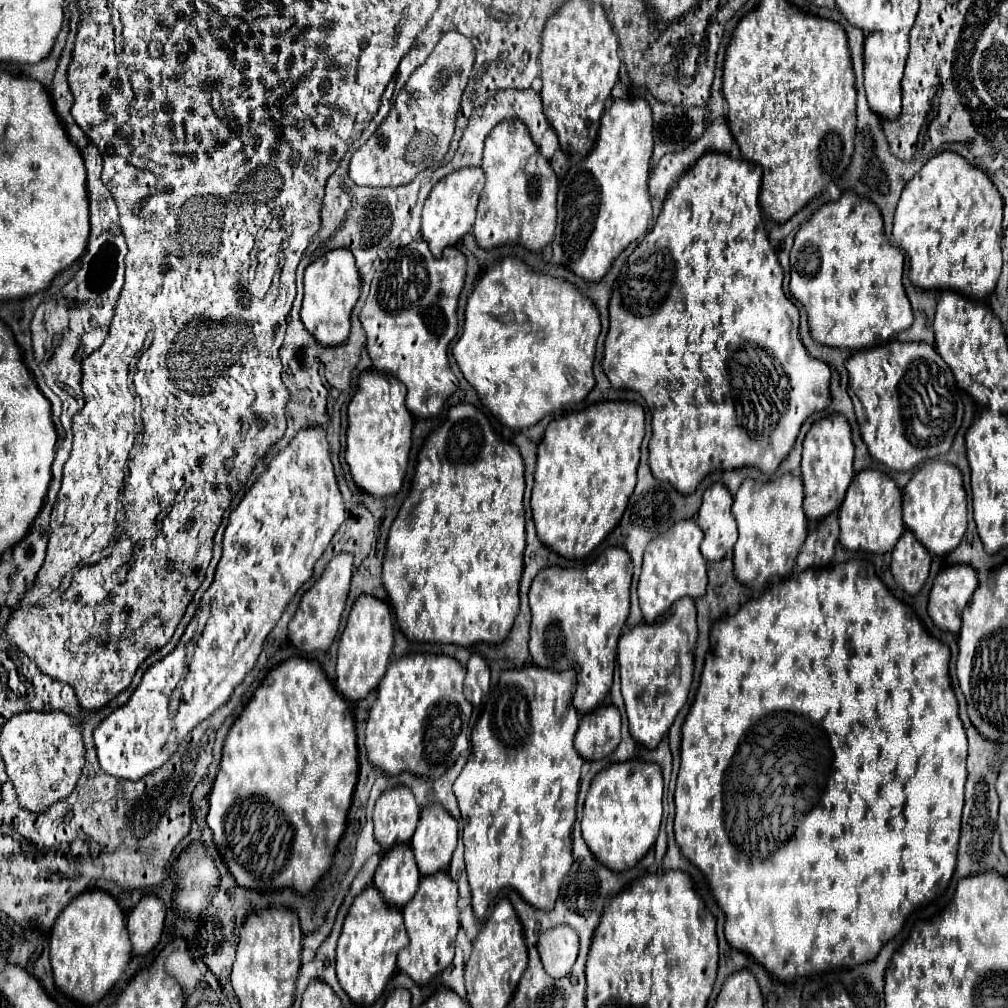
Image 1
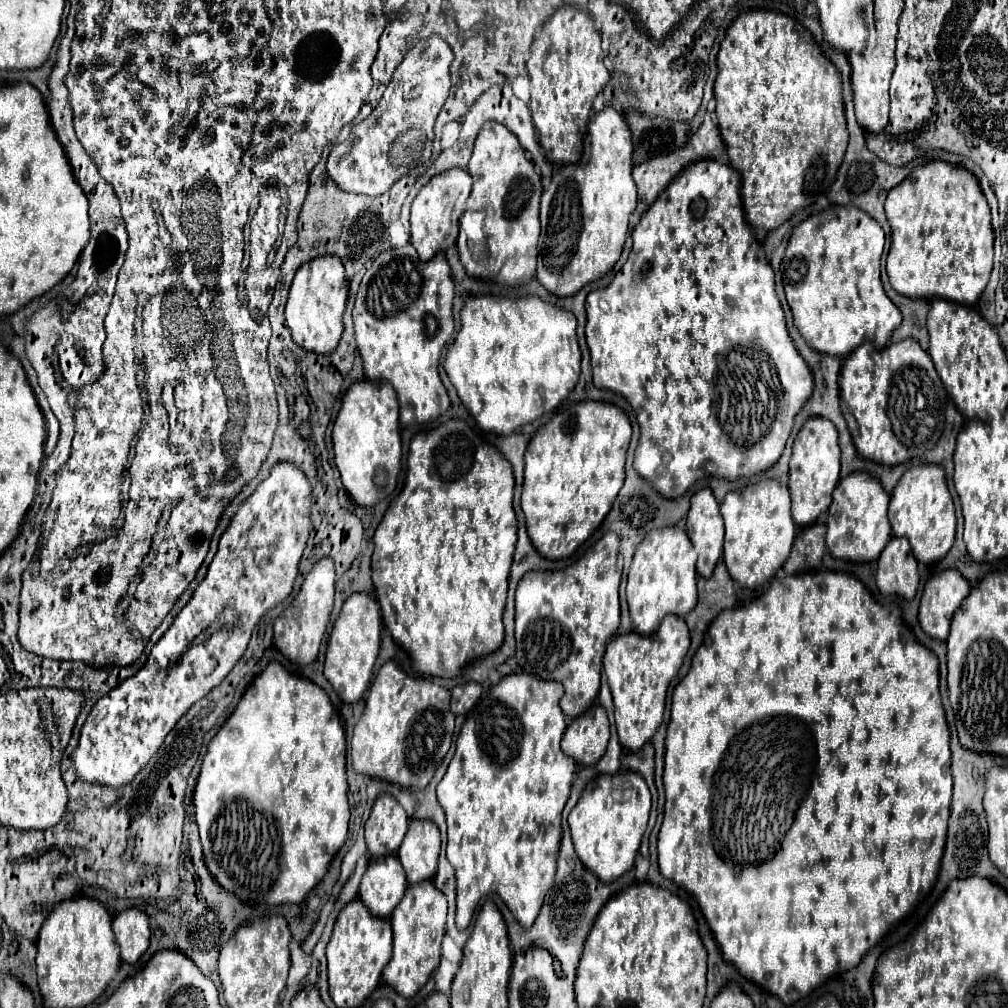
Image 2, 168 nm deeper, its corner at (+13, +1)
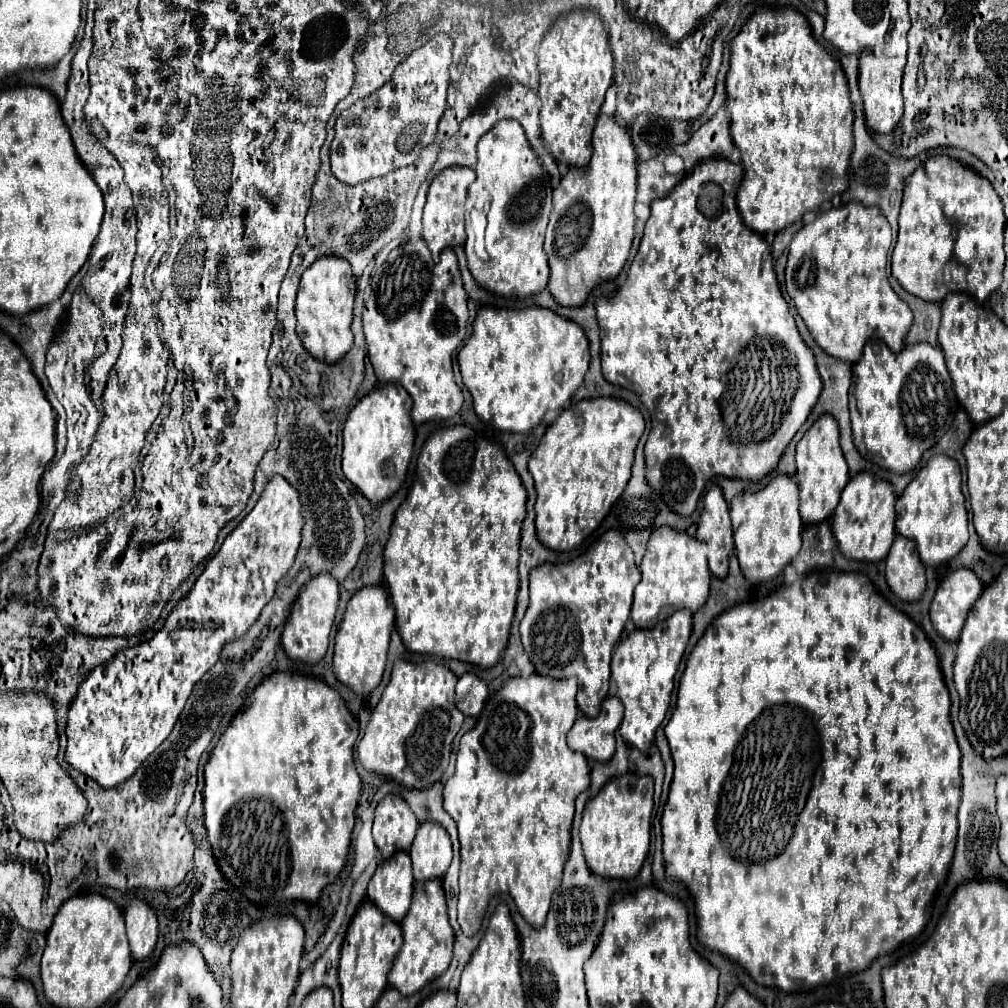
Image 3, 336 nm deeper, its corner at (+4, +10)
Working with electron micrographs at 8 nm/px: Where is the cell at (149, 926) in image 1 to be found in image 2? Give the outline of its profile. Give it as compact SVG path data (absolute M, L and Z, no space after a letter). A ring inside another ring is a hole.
M128 908L114 918L112 928L120 944L120 958L128 964L134 964L148 948L150 940L148 916L140 908Z

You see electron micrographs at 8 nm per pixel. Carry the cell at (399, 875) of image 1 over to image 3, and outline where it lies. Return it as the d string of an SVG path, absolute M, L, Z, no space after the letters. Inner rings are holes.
M395 853L395 857L383 861L367 889L367 897L379 911L391 917L395 923L407 915L413 895L413 873L409 853Z

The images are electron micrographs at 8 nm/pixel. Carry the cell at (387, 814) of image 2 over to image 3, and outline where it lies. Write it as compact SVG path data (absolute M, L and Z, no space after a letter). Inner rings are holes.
M387 795L377 805L373 821L373 839L383 859L389 859L399 851L409 851L417 827L419 821L403 797Z

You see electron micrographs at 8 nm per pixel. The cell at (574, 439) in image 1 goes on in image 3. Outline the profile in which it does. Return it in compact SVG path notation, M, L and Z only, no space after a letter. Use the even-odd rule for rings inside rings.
M613 397L579 401L557 417L529 459L537 491L535 529L543 545L571 551L599 527L631 477L633 451L643 429L641 411Z

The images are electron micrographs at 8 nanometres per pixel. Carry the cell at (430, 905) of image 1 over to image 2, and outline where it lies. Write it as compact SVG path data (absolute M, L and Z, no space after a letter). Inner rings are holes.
M432 880L410 884L402 902L396 906L390 922L394 930L394 956L382 972L382 980L396 988L398 994L414 996L430 978L440 962L440 944L446 924L446 896L434 886Z

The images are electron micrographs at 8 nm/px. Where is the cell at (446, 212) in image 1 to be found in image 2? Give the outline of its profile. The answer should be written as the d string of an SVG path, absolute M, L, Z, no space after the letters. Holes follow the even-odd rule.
M454 168L448 172L442 172L434 176L414 198L412 202L412 214L410 214L410 244L416 248L418 256L426 262L436 252L444 252L448 246L452 246L458 238L458 224L460 216L466 210L466 200L470 196L472 178L468 170Z

